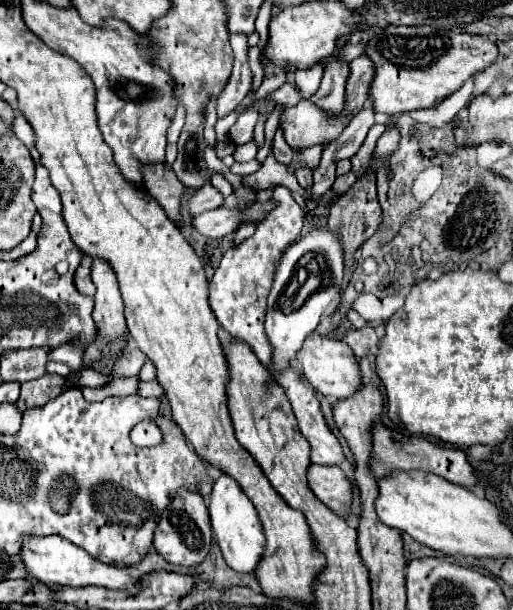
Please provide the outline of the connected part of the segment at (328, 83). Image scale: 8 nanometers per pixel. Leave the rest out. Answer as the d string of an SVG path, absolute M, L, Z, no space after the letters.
M350 33L340 35L336 41L336 51L328 57L326 71L322 77L322 83L318 91L310 97L310 103L318 105L320 109L336 115L344 109L344 97L346 97L346 81L350 75L350 63L346 63L340 55L342 47L348 43Z

